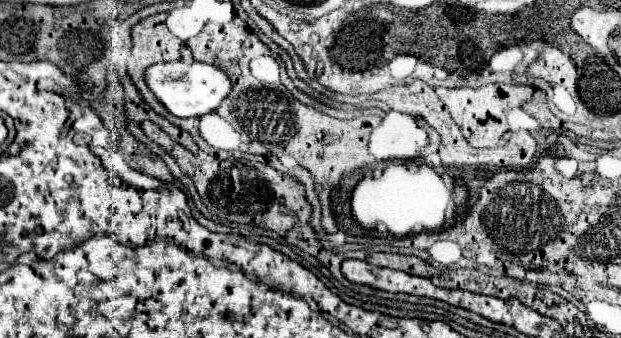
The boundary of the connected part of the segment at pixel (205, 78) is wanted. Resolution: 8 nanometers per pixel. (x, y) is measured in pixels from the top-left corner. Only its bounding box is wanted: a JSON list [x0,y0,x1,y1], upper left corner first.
[147,62,233,118]

